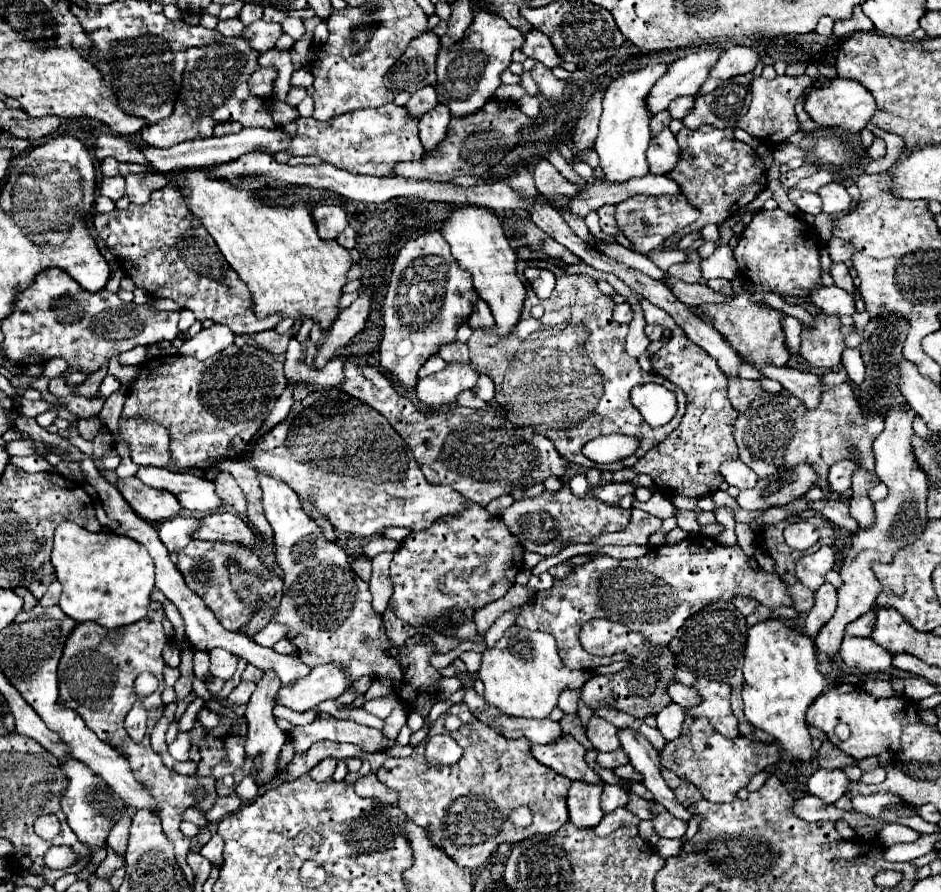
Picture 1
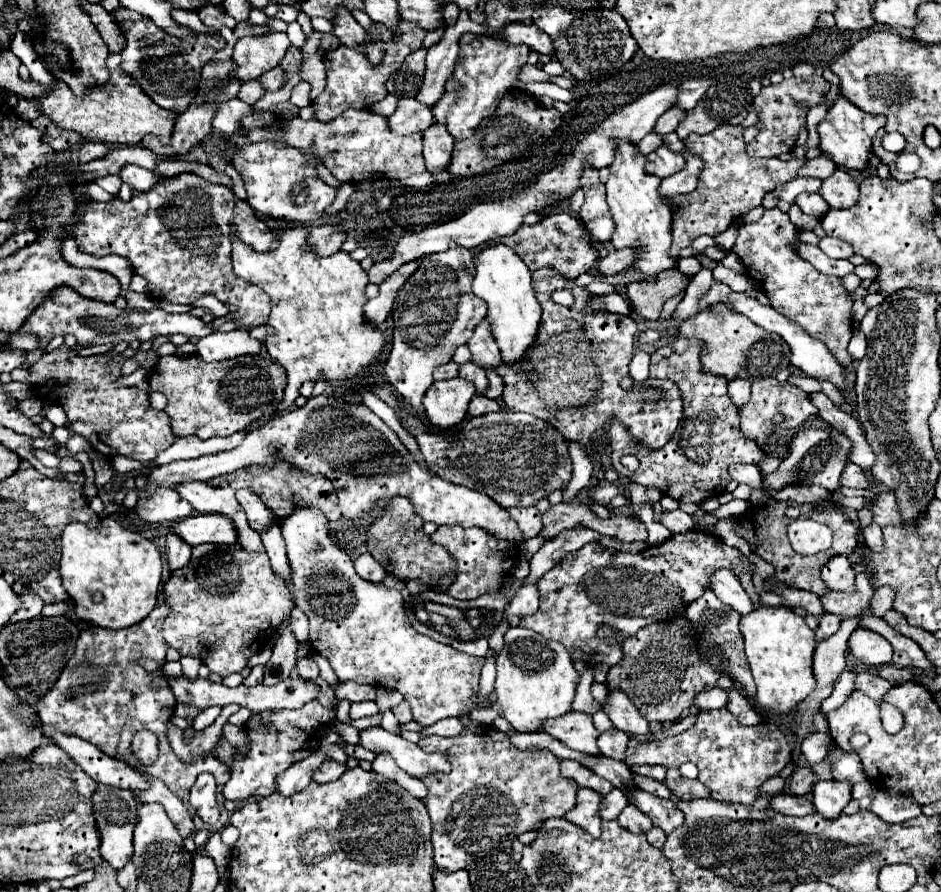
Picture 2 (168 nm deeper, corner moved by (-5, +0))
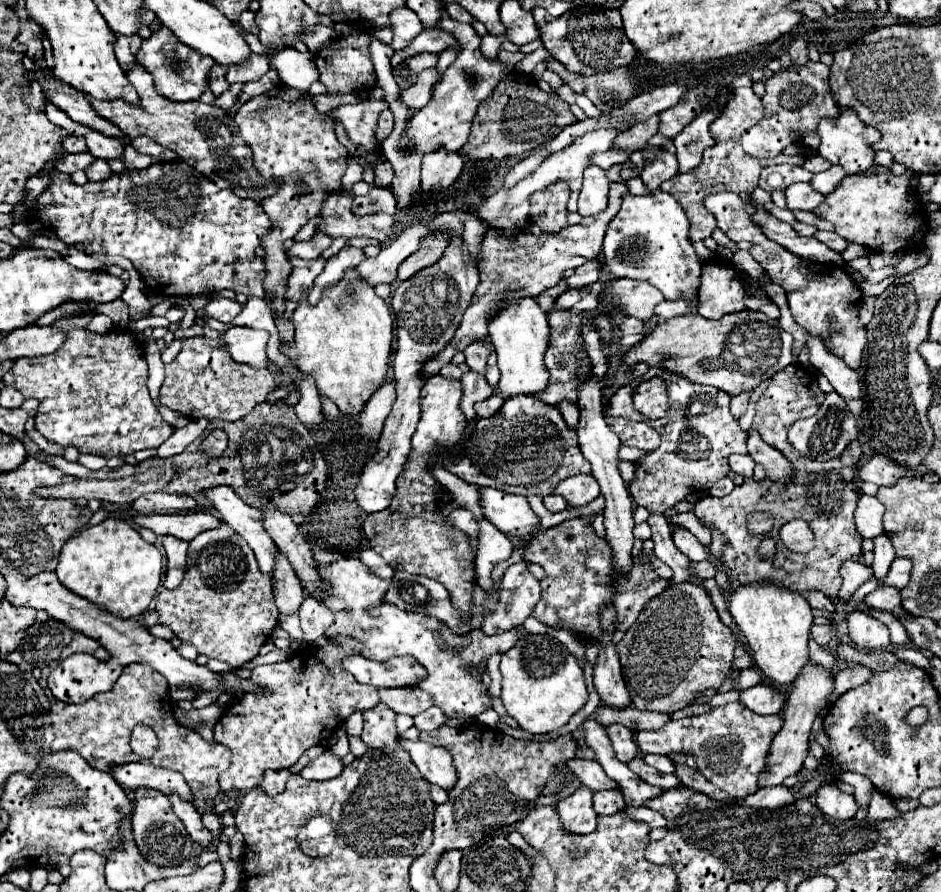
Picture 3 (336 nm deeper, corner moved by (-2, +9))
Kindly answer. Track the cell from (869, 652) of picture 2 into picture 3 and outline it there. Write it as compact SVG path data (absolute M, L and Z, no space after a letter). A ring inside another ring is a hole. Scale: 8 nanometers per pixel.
M852 611L848 613L846 621L848 621L848 635L856 645L856 649L876 651L876 649L886 649L890 645L888 629L878 619L860 611Z

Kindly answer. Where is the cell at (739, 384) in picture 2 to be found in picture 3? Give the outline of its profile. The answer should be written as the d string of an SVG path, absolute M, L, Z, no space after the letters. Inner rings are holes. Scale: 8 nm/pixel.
M738 393L738 395L732 397L732 401L730 401L730 413L736 419L742 417L742 413L746 411L746 407L748 407L748 393Z

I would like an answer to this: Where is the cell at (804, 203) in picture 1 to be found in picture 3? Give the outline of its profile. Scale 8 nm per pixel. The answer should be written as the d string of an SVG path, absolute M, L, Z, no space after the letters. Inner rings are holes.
M794 183L790 189L786 189L786 201L788 209L800 209L800 211L814 211L822 201L824 195L814 191L810 183Z

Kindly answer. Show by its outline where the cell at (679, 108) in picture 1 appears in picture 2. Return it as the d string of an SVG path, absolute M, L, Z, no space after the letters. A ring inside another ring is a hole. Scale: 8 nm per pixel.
M677 106L669 108L665 114L661 114L661 118L657 120L657 134L669 134L669 132L675 132L677 124L685 118L685 110L679 110Z

